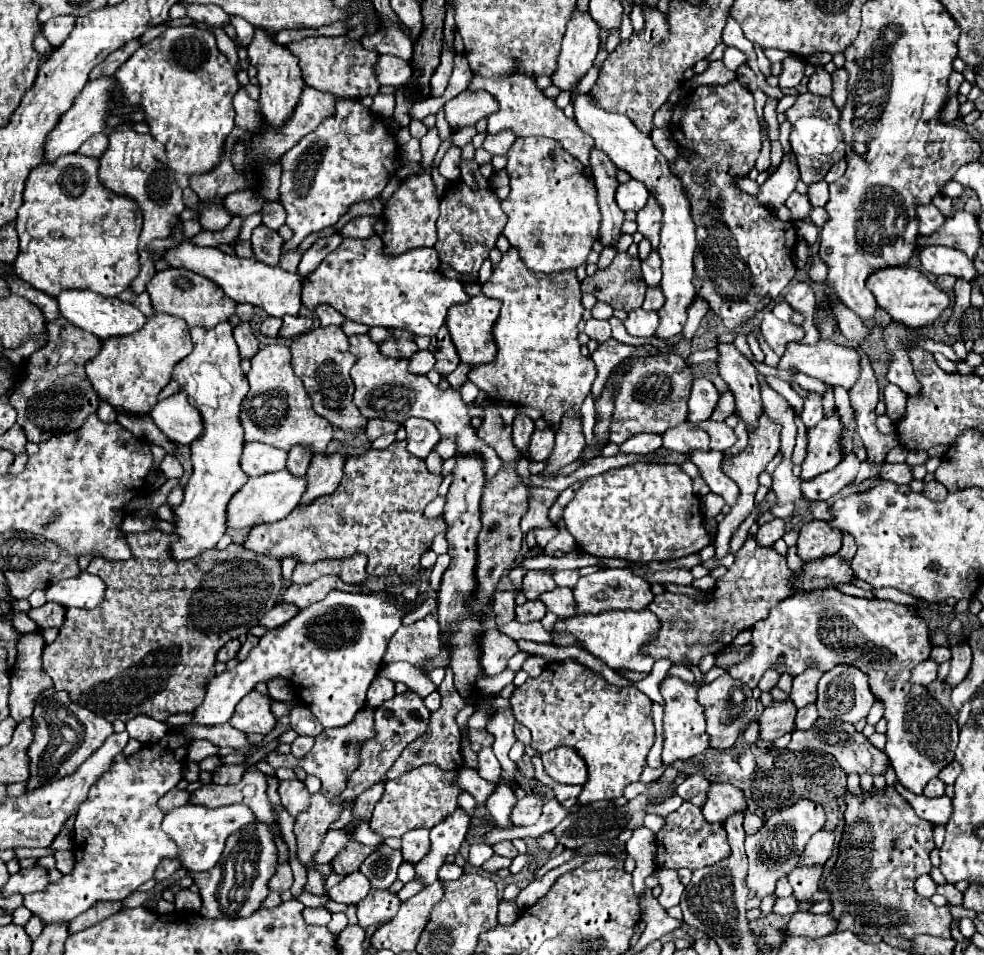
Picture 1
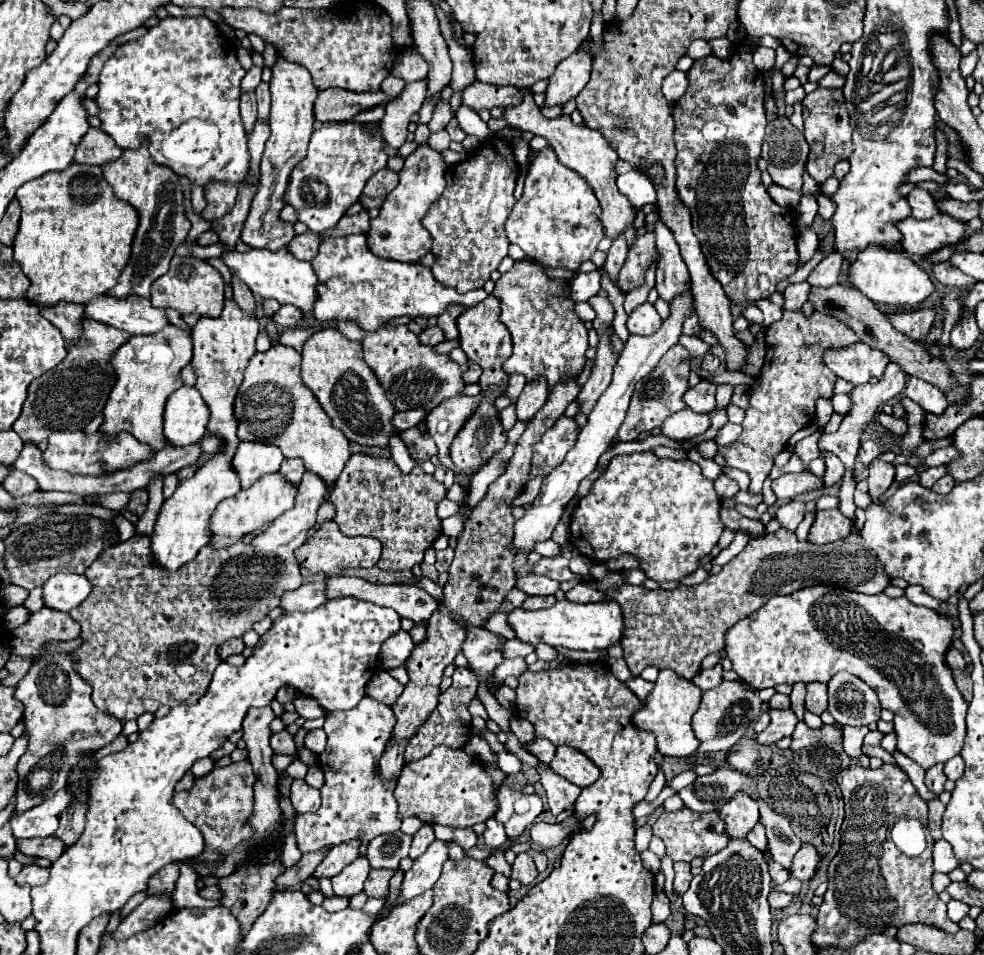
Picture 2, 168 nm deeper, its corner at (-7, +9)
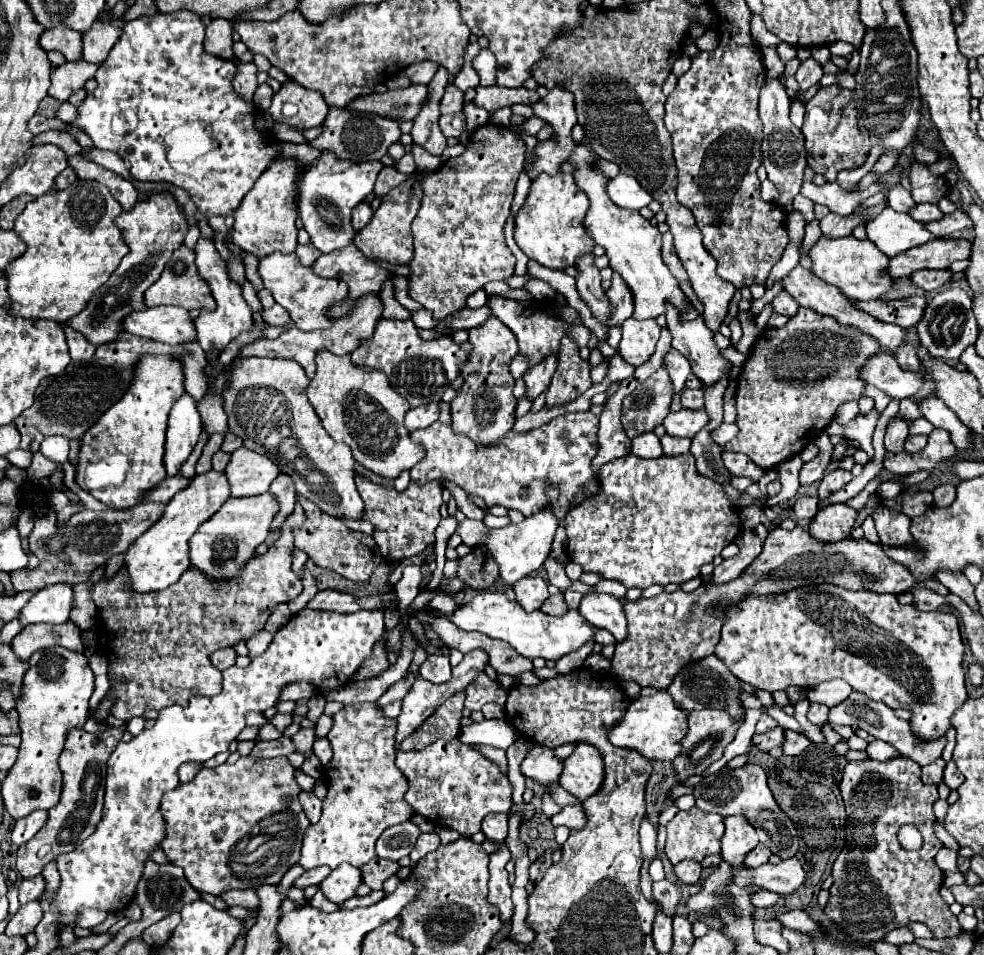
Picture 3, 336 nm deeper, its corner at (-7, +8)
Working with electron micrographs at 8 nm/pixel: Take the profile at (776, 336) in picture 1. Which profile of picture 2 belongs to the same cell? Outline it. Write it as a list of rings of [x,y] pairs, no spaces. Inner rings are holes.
[[[783,311],[783,317],[767,327],[767,357],[759,375],[759,385],[751,389],[743,433],[735,443],[719,447],[719,455],[729,467],[737,467],[751,477],[749,493],[761,495],[761,485],[771,473],[773,457],[785,449],[795,431],[813,421],[815,401],[833,395],[833,383],[837,377],[823,363],[821,351],[825,347],[845,347],[857,341],[857,335],[845,327],[845,323],[819,311],[815,311],[813,317],[805,317],[799,311]]]

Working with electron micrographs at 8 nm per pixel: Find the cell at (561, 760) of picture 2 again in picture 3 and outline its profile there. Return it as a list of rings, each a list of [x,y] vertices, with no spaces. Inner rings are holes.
[[[583,742],[577,744],[575,752],[565,760],[565,772],[561,774],[561,786],[585,802],[593,794],[597,794],[603,786],[605,770],[603,770],[603,756],[601,752]]]

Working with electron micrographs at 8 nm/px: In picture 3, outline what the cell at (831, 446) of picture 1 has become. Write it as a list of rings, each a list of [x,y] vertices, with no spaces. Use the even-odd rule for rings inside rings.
[[[835,468],[835,470],[827,472],[827,474],[823,476],[821,484],[819,484],[819,490],[817,490],[819,498],[821,498],[821,500],[829,498],[833,492],[841,490],[841,488],[851,480],[851,478],[853,478],[853,476],[851,476],[851,472],[845,472],[845,470],[839,470],[839,468]]]

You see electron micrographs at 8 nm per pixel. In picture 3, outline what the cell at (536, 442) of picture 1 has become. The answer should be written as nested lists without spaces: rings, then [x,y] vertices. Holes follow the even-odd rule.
[[[575,412],[559,416],[525,434],[509,430],[499,442],[481,446],[469,440],[469,436],[453,432],[451,424],[435,422],[425,430],[411,432],[413,440],[423,444],[427,452],[425,460],[411,468],[411,480],[417,484],[437,482],[439,486],[455,482],[467,494],[479,496],[487,508],[499,504],[507,510],[519,510],[523,516],[533,516],[533,512],[551,506],[555,518],[561,522],[579,492],[585,496],[601,492],[599,472],[591,466],[599,450],[597,430],[599,416],[593,412]],[[553,486],[559,490],[555,502],[547,498],[547,490]]]

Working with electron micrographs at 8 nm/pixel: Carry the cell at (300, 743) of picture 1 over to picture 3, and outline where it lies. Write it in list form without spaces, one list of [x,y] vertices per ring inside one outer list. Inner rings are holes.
[[[327,738],[315,740],[315,744],[313,744],[313,754],[321,760],[323,766],[327,766],[327,764],[331,762],[331,758],[333,758],[333,750],[331,750],[329,740],[327,740]]]

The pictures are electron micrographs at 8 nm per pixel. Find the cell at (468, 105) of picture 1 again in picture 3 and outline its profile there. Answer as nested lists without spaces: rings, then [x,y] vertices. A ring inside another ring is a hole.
[[[489,86],[477,88],[477,96],[475,96],[475,104],[479,108],[485,108],[487,112],[491,110],[499,110],[505,106],[513,106],[513,104],[535,104],[539,102],[539,94],[535,90],[527,90],[527,88],[503,88],[503,86]]]

